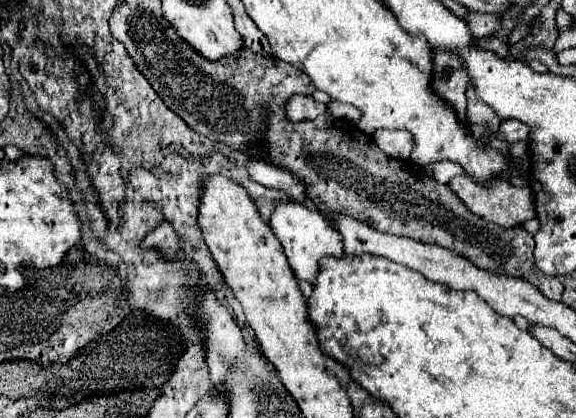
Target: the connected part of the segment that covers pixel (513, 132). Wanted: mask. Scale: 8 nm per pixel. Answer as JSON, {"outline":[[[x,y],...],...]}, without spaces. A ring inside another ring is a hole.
{"outline":[[[507,119],[507,121],[501,121],[495,135],[497,135],[497,139],[503,139],[507,143],[525,141],[527,135],[529,135],[529,127],[521,121],[517,121],[517,119]]]}

